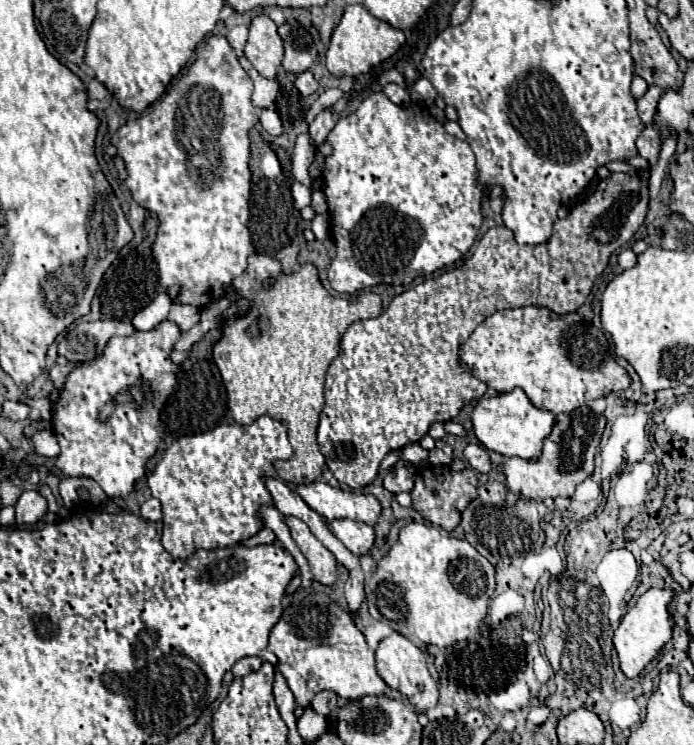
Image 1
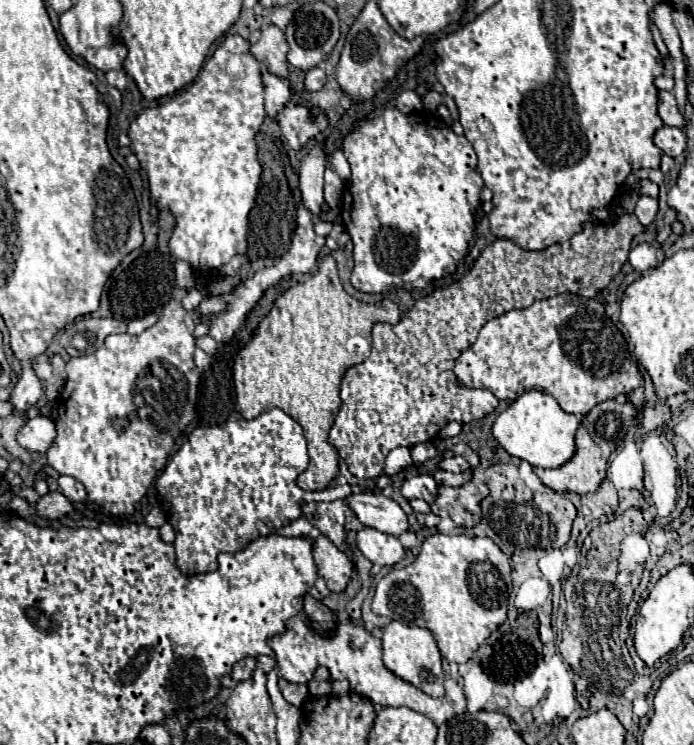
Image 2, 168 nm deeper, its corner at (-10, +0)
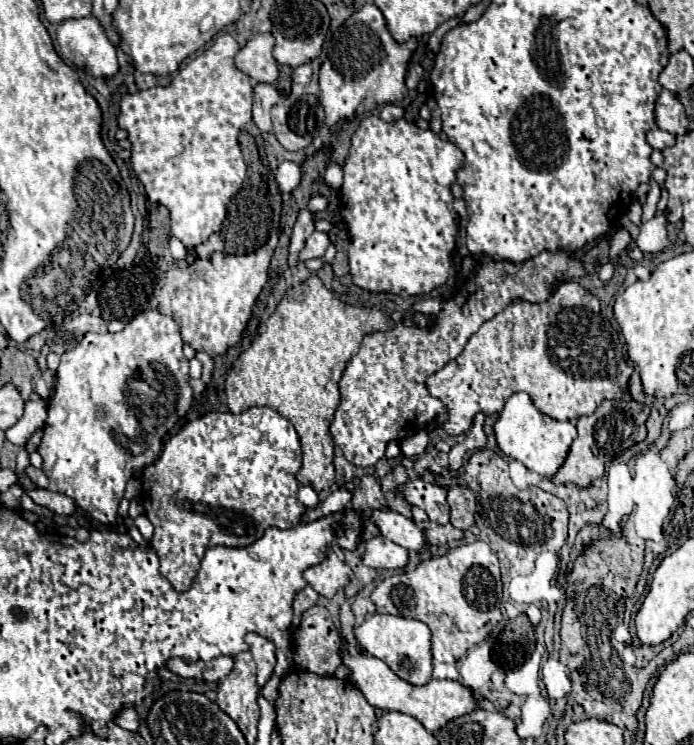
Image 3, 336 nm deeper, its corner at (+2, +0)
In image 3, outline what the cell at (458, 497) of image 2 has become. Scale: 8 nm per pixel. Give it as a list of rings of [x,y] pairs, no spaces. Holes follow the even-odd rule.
[[[456,486],[448,490],[448,508],[450,508],[450,524],[460,530],[468,530],[474,524],[476,514],[476,498],[468,486]]]

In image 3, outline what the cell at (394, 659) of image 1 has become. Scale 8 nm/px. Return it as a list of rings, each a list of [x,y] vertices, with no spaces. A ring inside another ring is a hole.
[[[370,614],[362,626],[356,626],[356,640],[368,654],[380,658],[390,670],[402,680],[424,686],[432,680],[432,652],[430,652],[430,630],[424,622],[408,620],[390,614]]]

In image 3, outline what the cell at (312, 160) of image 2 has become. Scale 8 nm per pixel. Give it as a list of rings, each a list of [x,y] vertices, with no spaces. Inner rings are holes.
[[[304,208],[298,212],[296,224],[292,228],[292,242],[290,242],[290,256],[288,256],[290,266],[298,264],[298,252],[302,250],[306,236],[310,236],[312,232],[314,232],[314,218],[312,218],[312,212]]]

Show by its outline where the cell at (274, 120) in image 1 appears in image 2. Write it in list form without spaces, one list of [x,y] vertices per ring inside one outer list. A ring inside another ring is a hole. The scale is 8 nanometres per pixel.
[[[286,106],[278,116],[276,122],[282,128],[282,134],[292,150],[302,150],[310,140],[320,138],[322,132],[328,128],[328,116],[318,106]]]

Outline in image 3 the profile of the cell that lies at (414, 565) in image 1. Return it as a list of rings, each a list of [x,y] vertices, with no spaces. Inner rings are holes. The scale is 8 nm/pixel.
[[[482,540],[450,548],[442,556],[420,562],[412,572],[384,578],[370,592],[370,600],[380,612],[424,622],[432,632],[434,662],[444,664],[456,664],[494,630],[502,620],[500,598],[502,582],[498,558]]]

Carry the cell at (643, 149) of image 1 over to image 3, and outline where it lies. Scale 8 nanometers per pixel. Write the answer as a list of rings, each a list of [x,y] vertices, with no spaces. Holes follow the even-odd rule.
[[[660,128],[648,132],[648,134],[646,134],[646,140],[648,140],[648,144],[650,144],[654,150],[664,150],[664,148],[668,148],[668,146],[674,146],[674,142],[676,142],[676,138],[674,138],[670,132],[664,132],[664,130],[660,130]]]

